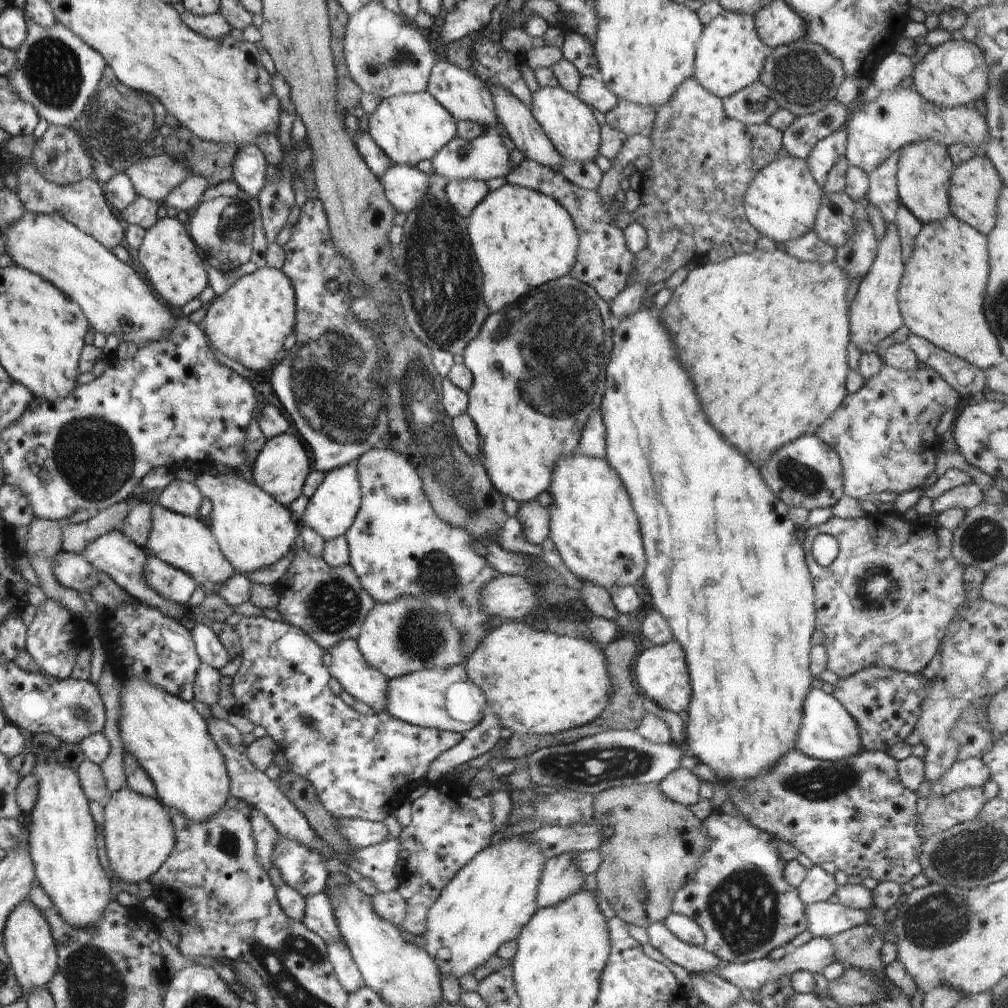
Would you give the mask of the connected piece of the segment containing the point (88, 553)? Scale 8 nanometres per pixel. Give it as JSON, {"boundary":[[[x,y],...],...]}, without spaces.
{"boundary":[[[120,528],[113,532],[102,534],[100,538],[96,538],[94,542],[88,544],[81,554],[85,560],[94,566],[96,570],[104,572],[108,575],[120,588],[126,590],[130,596],[140,600],[144,605],[156,608],[159,612],[164,612],[164,616],[176,620],[176,622],[184,623],[186,610],[179,604],[170,602],[166,598],[162,598],[160,594],[156,594],[148,584],[146,584],[146,556],[148,552],[144,548],[139,548]]]}

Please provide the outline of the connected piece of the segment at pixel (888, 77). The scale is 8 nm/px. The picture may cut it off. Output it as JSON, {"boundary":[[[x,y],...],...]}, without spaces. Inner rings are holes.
{"boundary":[[[895,51],[886,54],[886,57],[879,63],[879,66],[872,74],[872,82],[882,90],[890,90],[899,86],[900,82],[907,76],[911,76],[915,64],[907,55]]]}

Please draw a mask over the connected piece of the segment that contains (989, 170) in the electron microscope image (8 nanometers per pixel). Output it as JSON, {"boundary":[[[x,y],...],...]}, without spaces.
{"boundary":[[[978,153],[968,162],[954,166],[948,186],[948,206],[951,214],[987,236],[996,225],[996,210],[1002,184],[996,168],[984,154]]]}

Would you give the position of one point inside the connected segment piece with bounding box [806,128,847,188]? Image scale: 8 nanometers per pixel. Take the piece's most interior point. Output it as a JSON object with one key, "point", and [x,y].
{"point":[821,160]}

